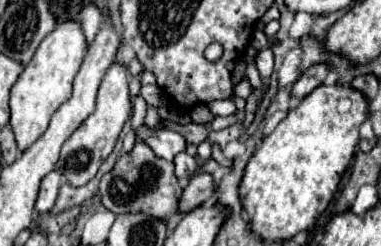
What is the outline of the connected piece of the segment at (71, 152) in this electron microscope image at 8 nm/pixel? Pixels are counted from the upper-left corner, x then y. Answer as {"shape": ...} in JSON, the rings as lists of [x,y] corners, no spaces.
{"shape":[[[116,63],[108,69],[108,73],[104,75],[102,85],[98,89],[98,99],[96,99],[94,113],[64,143],[56,169],[64,175],[68,185],[72,185],[72,187],[86,185],[96,175],[96,171],[100,169],[102,161],[112,153],[114,143],[116,143],[124,123],[128,121],[130,113],[132,113],[132,103],[130,103],[130,95],[128,95],[128,79],[126,79],[126,75],[128,75],[128,71],[122,65],[116,65]]]}

